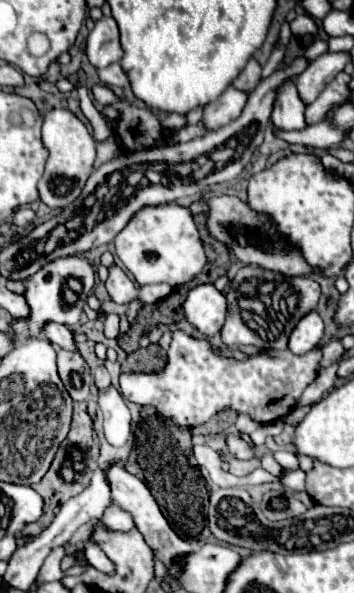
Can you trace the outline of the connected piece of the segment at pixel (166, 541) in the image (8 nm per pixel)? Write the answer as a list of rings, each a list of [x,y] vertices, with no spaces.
[[[112,465],[112,469],[108,469],[108,481],[112,481],[112,497],[114,501],[128,511],[134,517],[134,523],[138,525],[138,529],[144,533],[144,539],[148,541],[148,545],[152,547],[154,555],[168,567],[168,561],[172,561],[172,557],[176,557],[176,553],[190,553],[194,549],[194,543],[184,541],[182,537],[178,537],[172,527],[168,525],[168,521],[164,519],[158,503],[154,501],[150,489],[132,473],[126,473],[124,469]]]

